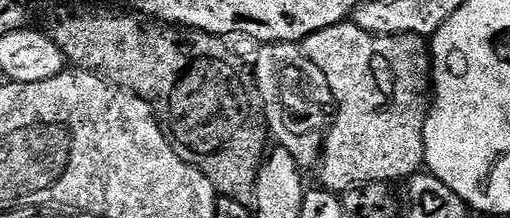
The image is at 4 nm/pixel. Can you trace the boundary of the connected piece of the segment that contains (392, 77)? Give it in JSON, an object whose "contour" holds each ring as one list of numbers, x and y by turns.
{"contour":[[344,23,317,30,301,42,301,48,303,54,314,65,321,67,321,71,327,80,327,86,331,88,333,106,335,105,335,122,329,125,326,130,321,156,317,162,317,170,319,169,318,184,329,190,330,193,342,195,348,193,350,189,358,189,360,185,378,185,399,180,402,182,404,179,410,179,420,172,425,165,423,159,423,128,425,127,425,119,429,108,429,94,433,89,431,51,428,38,418,37,415,33,392,33,390,35,370,33,369,31,361,31,361,27,357,27,354,23]]}

